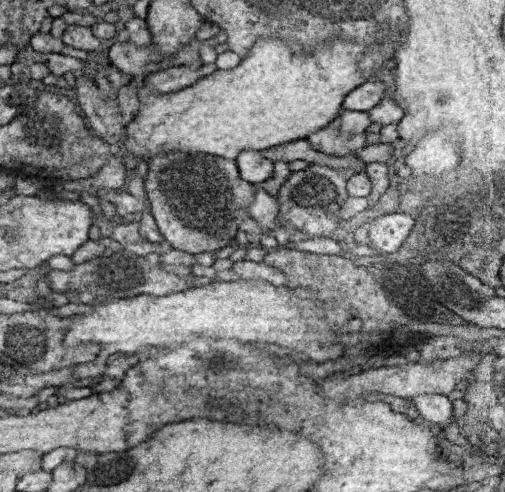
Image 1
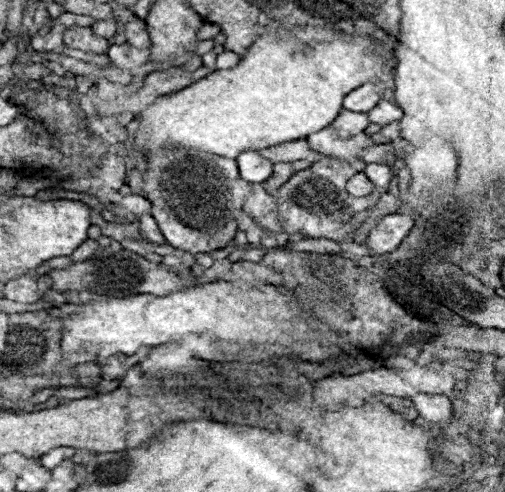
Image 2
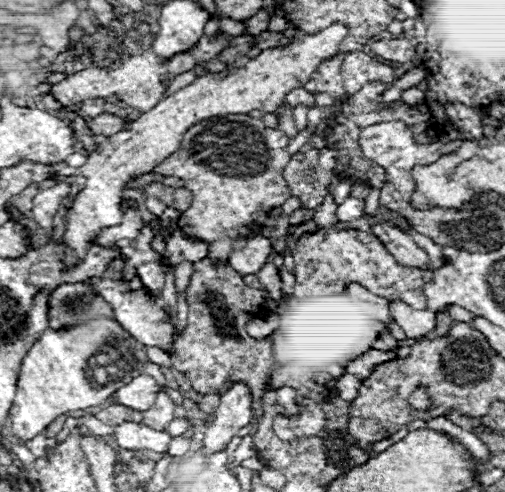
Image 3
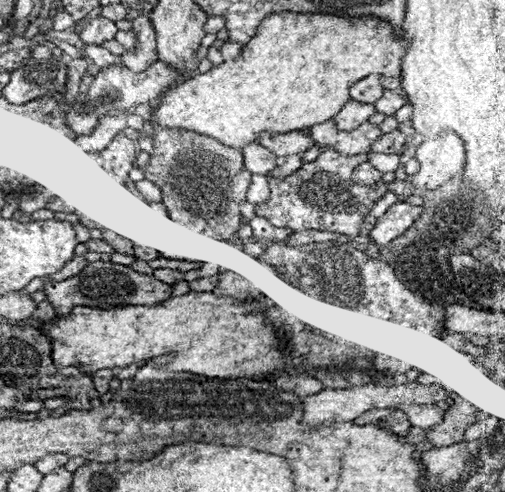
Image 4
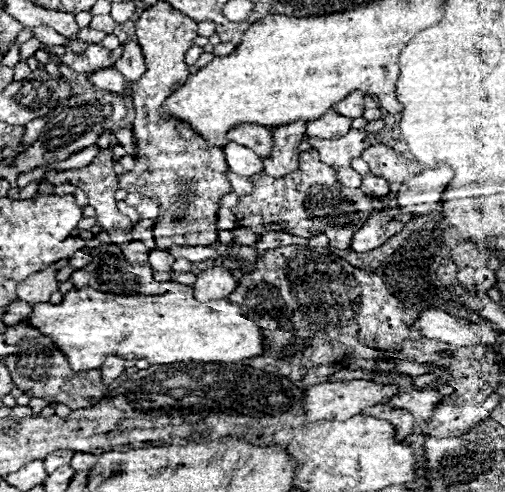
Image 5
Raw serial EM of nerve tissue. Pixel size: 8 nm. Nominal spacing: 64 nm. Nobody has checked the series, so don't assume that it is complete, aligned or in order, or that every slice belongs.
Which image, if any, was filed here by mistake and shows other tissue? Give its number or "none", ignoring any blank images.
3

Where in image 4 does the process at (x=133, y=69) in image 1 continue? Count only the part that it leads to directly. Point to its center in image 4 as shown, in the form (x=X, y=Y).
(x=126, y=38)

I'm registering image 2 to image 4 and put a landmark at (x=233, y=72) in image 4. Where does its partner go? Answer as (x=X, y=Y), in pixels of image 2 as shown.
(x=228, y=80)

